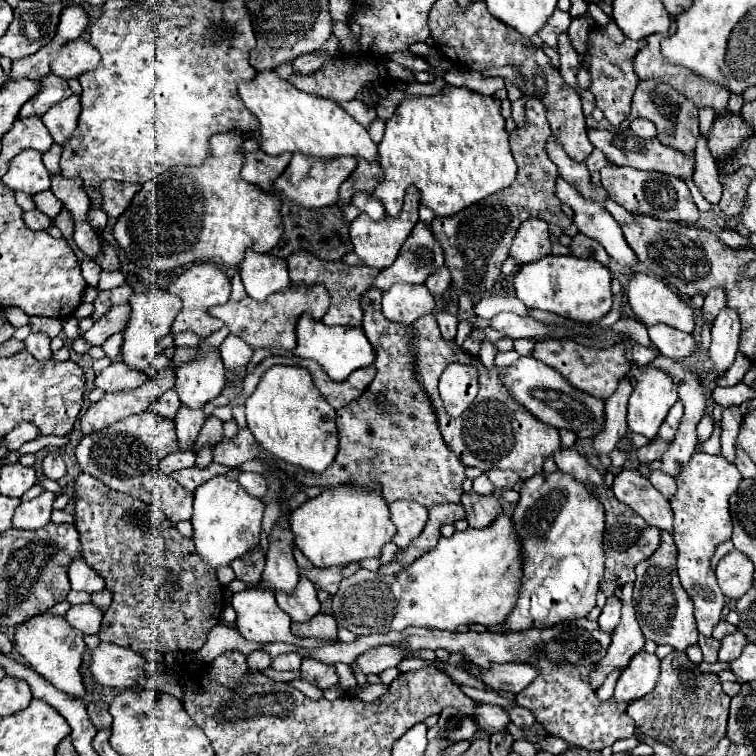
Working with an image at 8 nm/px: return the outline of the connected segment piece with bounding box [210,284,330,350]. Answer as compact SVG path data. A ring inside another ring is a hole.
M312 284L312 288L292 288L288 286L284 292L268 296L264 304L258 304L250 296L242 298L240 302L228 300L222 306L214 306L210 310L210 316L220 318L232 334L240 336L246 340L254 350L256 348L284 348L284 350L294 350L296 348L296 324L298 318L304 312L312 312L314 320L322 320L324 310L328 310L330 296L328 290L322 284Z

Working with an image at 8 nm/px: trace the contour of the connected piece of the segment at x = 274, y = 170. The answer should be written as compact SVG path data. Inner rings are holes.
M258 150L246 156L246 164L242 168L242 178L260 186L262 190L270 192L276 178L284 172L284 168L290 164L290 154L284 156L268 156L266 152Z

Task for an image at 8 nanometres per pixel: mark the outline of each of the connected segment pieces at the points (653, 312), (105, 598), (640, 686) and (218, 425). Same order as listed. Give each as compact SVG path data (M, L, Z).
M634 274L628 286L628 302L646 326L668 324L688 334L694 330L694 310L658 278Z
M104 588L102 592L92 594L92 602L94 602L98 608L102 608L102 610L106 610L106 608L110 606L110 600L112 600L112 592L110 592L108 588Z
M640 650L628 668L622 672L620 680L616 682L614 700L618 702L632 702L648 692L654 690L660 674L660 658L656 654L648 654L646 650Z
M212 416L212 418L208 418L204 422L204 428L202 428L202 432L200 432L198 440L196 440L196 450L200 450L202 446L214 446L222 438L224 438L224 434L222 434L222 420Z

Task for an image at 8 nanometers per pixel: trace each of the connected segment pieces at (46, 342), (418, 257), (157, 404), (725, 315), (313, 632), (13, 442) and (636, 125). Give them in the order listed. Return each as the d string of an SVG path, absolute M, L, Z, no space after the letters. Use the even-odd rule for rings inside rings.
M42 332L38 334L30 334L26 340L24 340L24 350L30 352L37 360L48 360L50 358L50 338ZM42 356L42 358L38 358Z
M418 222L402 246L396 262L378 274L374 288L388 290L394 282L424 284L430 272L436 272L440 266L444 266L440 242L432 236L432 230L426 224Z
M176 390L164 392L160 398L156 398L156 400L150 404L150 408L156 410L156 412L160 412L164 418L170 418L170 420L172 420L172 418L176 416L178 408L180 408L180 400L178 400L178 396L176 396Z
M722 308L712 326L712 344L710 344L710 358L718 372L726 372L734 356L738 352L738 338L740 338L740 316L732 308Z
M318 612L312 620L308 620L308 622L304 622L304 624L292 622L292 632L294 632L296 636L300 636L300 638L310 638L310 636L314 636L314 638L336 640L336 630L338 630L336 620L334 620L332 616L328 616L328 614L322 614L322 612Z
M18 424L8 436L4 436L4 446L8 448L8 452L20 448L24 442L30 442L34 438L38 438L38 428L34 424Z
M632 120L630 128L640 136L640 138L654 138L656 136L656 126L650 122L650 120Z

